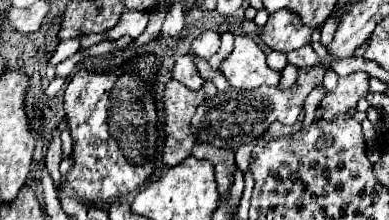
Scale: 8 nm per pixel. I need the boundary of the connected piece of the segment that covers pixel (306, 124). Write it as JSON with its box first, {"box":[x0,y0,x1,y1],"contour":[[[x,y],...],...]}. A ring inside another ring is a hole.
{"box":[302,88,326,131],"contour":[[[316,88],[313,91],[311,91],[311,93],[305,99],[304,102],[305,117],[302,122],[302,129],[304,131],[307,131],[307,129],[309,129],[309,127],[311,126],[311,123],[315,121],[317,103],[319,103],[320,100],[323,99],[325,93],[326,92],[323,89]]]}

